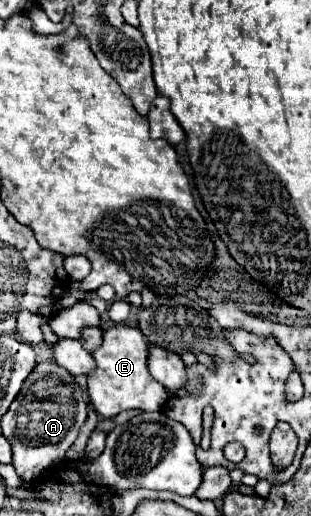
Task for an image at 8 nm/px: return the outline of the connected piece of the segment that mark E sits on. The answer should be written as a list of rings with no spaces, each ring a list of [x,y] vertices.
[[[115,324],[113,328],[105,330],[103,346],[97,348],[97,352],[93,352],[93,358],[97,362],[97,368],[89,374],[87,386],[89,386],[91,402],[103,418],[111,418],[131,408],[161,410],[161,406],[167,402],[165,386],[159,384],[149,374],[147,368],[149,342],[145,342],[145,336],[139,328],[127,324]]]

